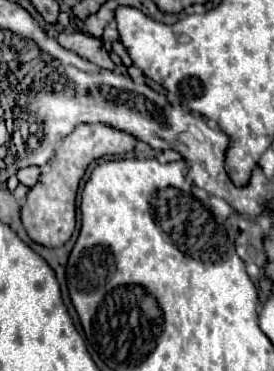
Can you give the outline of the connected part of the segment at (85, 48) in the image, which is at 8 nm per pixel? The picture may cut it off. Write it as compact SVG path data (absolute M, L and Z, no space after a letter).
M62 31L56 41L64 47L64 49L72 49L74 53L78 53L80 57L104 67L104 69L114 69L114 61L110 59L108 51L102 47L102 41L96 37L90 37L82 31L74 31L74 33L66 33Z

